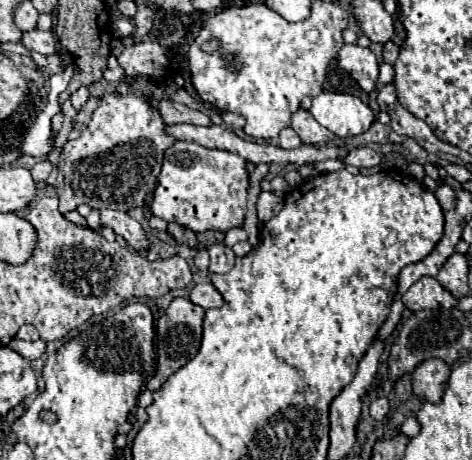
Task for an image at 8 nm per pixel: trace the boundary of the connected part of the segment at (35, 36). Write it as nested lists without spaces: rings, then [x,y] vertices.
[[[30,30],[30,32],[22,32],[20,44],[30,50],[30,52],[38,52],[44,56],[56,54],[56,38],[52,32],[42,32],[42,30]]]

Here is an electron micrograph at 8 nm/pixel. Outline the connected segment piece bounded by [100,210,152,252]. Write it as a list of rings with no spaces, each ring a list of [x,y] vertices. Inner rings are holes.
[[[100,210],[100,220],[102,220],[102,226],[110,226],[136,252],[150,250],[152,244],[150,244],[146,232],[142,230],[140,222],[130,218],[126,212],[122,212],[122,210]]]

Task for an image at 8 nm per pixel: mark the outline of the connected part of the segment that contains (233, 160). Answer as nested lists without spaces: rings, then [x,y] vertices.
[[[174,142],[164,152],[162,172],[150,210],[154,216],[166,222],[176,222],[192,232],[228,232],[230,228],[244,224],[248,186],[246,162],[238,154],[208,150],[196,142]]]

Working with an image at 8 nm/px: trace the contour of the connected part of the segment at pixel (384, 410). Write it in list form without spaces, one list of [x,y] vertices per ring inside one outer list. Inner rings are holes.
[[[378,396],[378,398],[372,400],[372,404],[370,404],[370,416],[372,416],[374,420],[384,420],[386,414],[388,414],[388,410],[390,410],[390,406],[388,406],[388,398],[386,398],[386,396]]]

